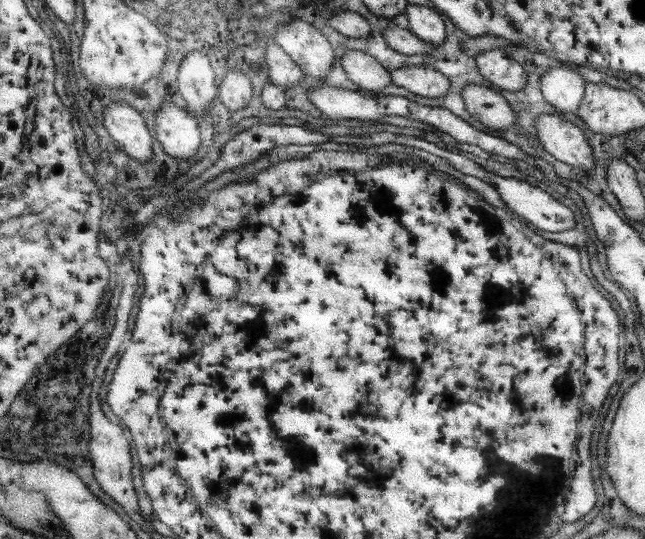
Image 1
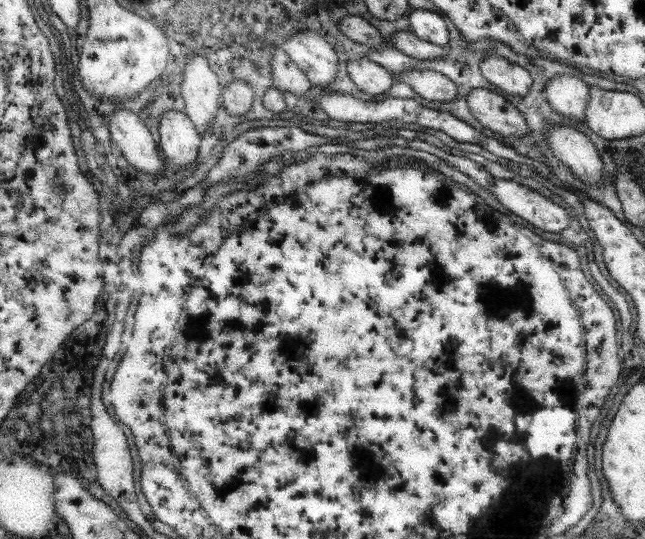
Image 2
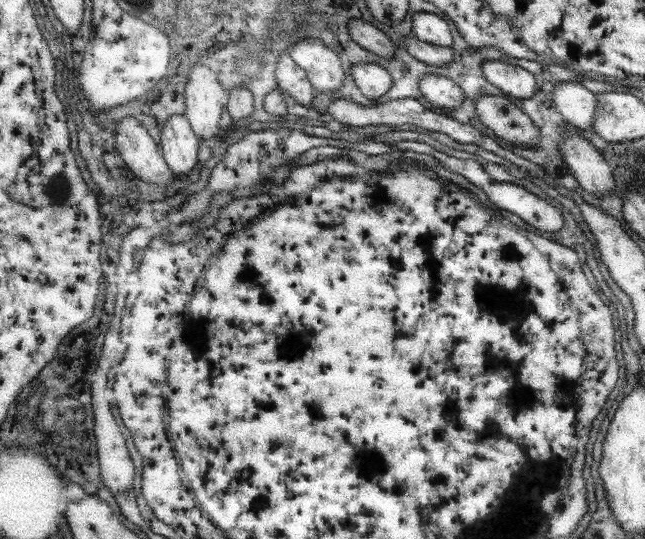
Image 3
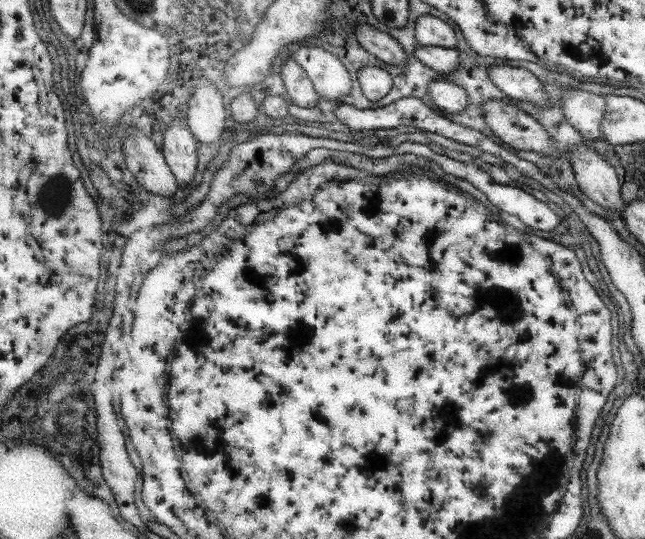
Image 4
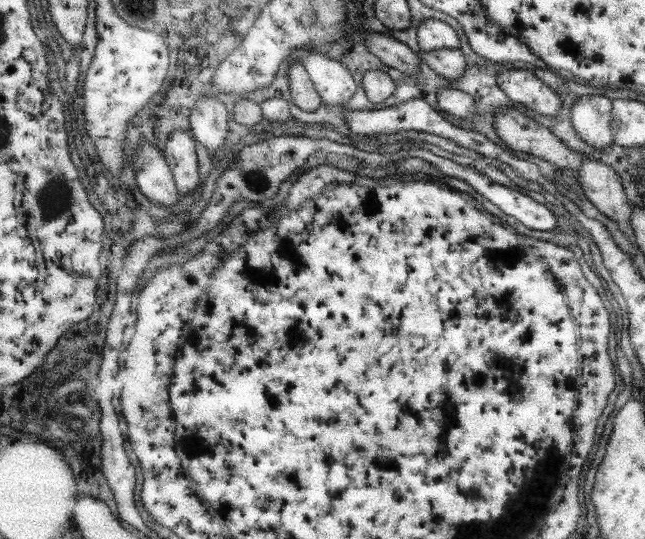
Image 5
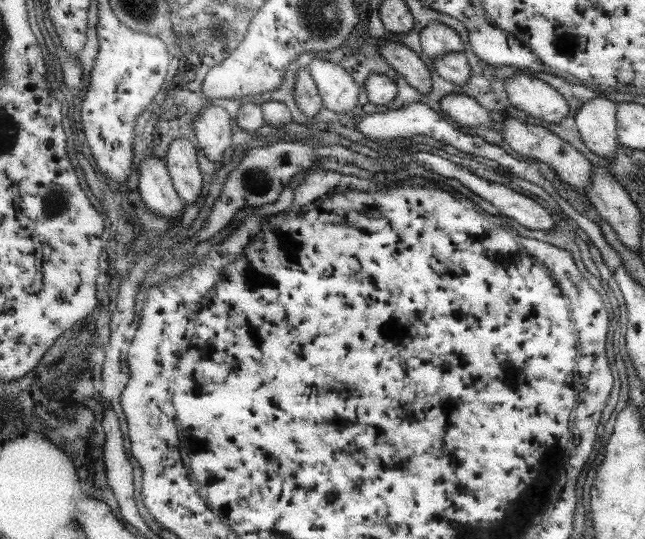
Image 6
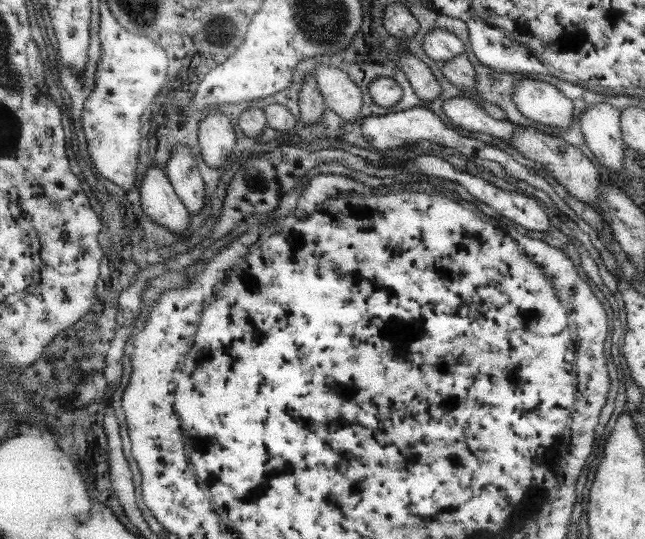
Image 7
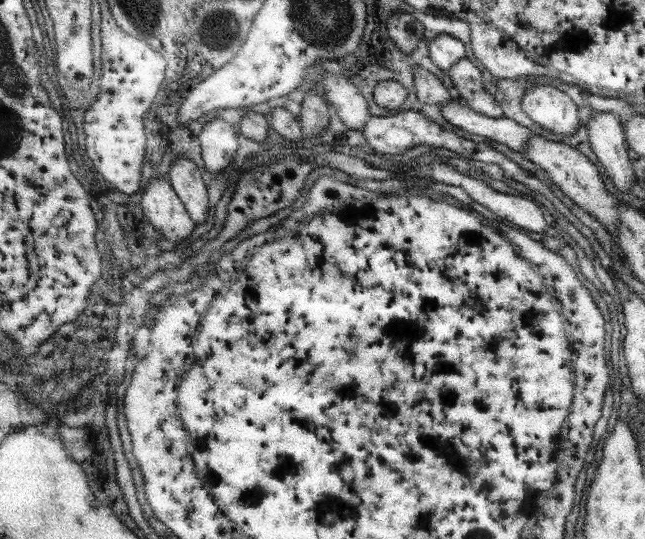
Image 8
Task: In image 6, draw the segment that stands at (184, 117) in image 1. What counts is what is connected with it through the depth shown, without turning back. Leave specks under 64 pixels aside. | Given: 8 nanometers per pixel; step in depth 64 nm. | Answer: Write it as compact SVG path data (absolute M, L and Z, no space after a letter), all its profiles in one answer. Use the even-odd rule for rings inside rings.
M174 140L164 158L172 184L186 204L194 204L202 194L202 174L196 160L196 149L189 140Z

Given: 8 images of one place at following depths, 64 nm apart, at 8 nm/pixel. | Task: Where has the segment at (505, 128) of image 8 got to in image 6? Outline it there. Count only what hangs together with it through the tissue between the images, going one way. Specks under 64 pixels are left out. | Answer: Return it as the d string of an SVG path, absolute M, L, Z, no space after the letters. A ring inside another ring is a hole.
M446 94L440 100L441 109L462 126L482 126L500 132L501 124L491 119L488 110L484 109L478 101L466 94Z

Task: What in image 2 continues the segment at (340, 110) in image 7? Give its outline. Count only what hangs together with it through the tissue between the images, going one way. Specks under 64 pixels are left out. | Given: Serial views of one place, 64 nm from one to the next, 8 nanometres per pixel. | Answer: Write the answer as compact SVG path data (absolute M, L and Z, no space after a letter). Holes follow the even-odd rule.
M299 30L288 36L283 50L306 73L313 85L327 86L336 80L338 74L338 55L315 30Z

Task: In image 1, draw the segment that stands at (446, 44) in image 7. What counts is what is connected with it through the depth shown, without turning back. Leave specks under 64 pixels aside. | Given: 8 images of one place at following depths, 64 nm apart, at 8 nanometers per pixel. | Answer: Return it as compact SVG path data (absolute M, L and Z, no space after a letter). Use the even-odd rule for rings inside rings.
M407 4L404 12L408 19L408 29L420 40L430 42L432 45L440 45L445 42L446 26L444 20L430 7L414 4Z

